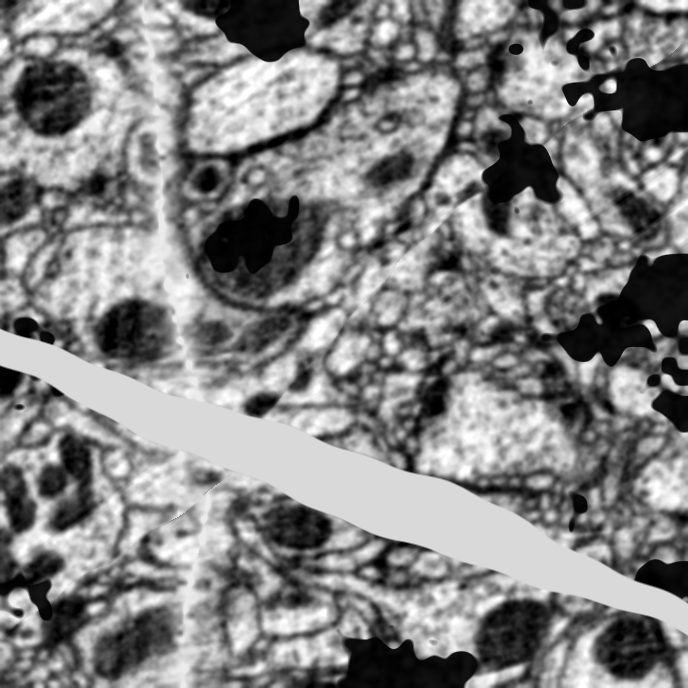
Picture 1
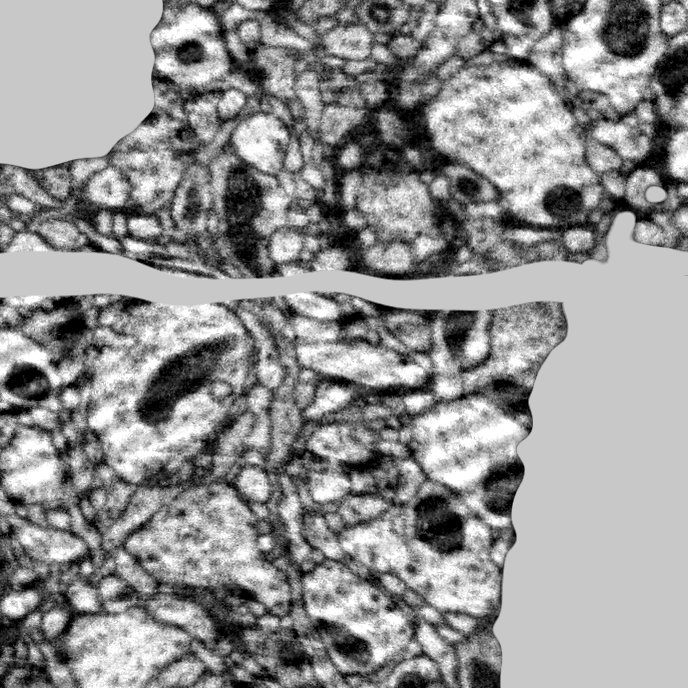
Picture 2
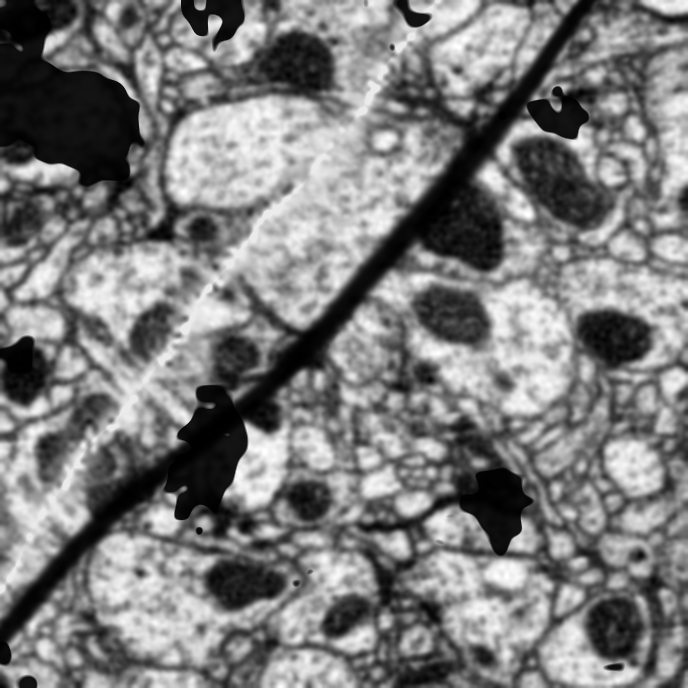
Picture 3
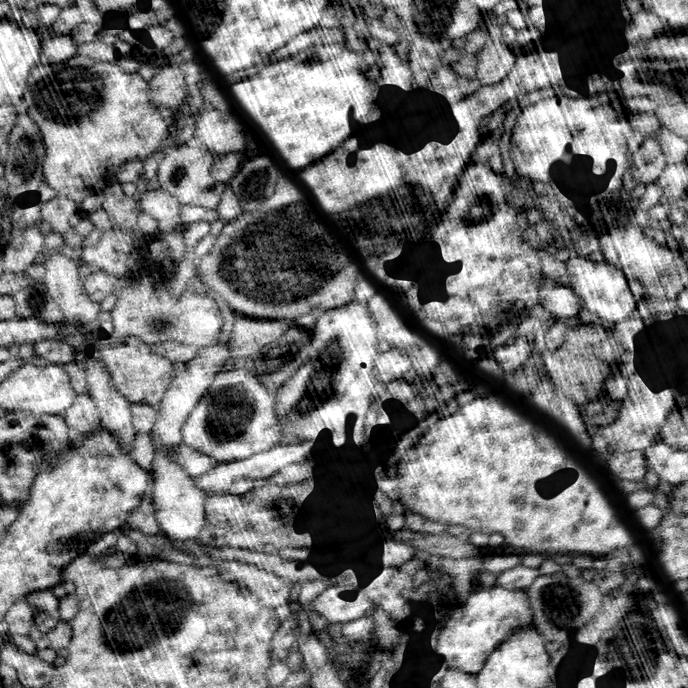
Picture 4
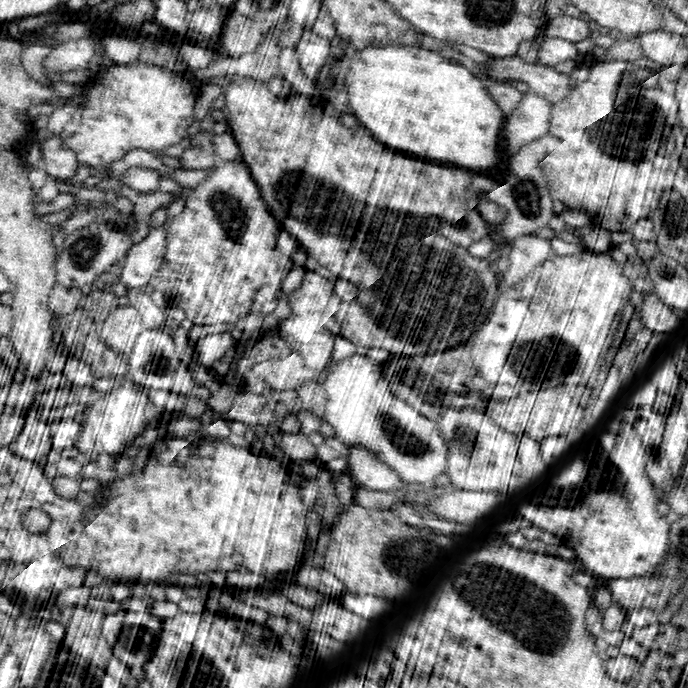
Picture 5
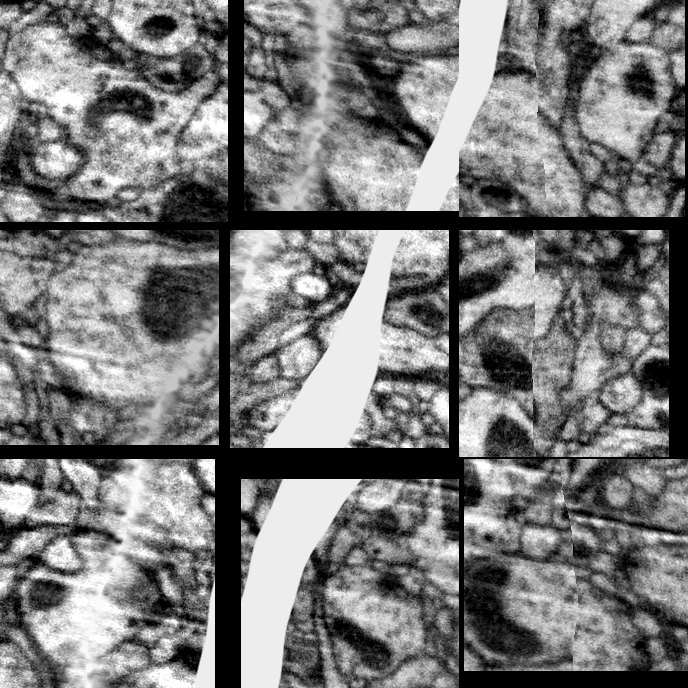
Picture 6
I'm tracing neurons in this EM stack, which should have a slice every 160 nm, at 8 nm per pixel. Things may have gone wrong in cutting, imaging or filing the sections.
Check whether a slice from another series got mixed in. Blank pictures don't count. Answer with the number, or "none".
none

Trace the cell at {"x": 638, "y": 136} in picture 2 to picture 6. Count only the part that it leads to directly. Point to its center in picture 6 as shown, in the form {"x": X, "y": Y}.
{"x": 646, "y": 204}

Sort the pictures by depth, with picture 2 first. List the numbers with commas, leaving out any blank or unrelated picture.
2, 6, 3, 1, 5, 4

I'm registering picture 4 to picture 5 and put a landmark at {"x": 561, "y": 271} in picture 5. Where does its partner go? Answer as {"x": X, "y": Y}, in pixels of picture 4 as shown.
{"x": 141, "y": 230}

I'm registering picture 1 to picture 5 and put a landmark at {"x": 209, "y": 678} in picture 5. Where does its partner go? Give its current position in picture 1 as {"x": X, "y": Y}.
{"x": 491, "y": 641}

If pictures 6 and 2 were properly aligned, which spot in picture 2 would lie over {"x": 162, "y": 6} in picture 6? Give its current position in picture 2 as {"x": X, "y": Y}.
{"x": 183, "y": 38}

